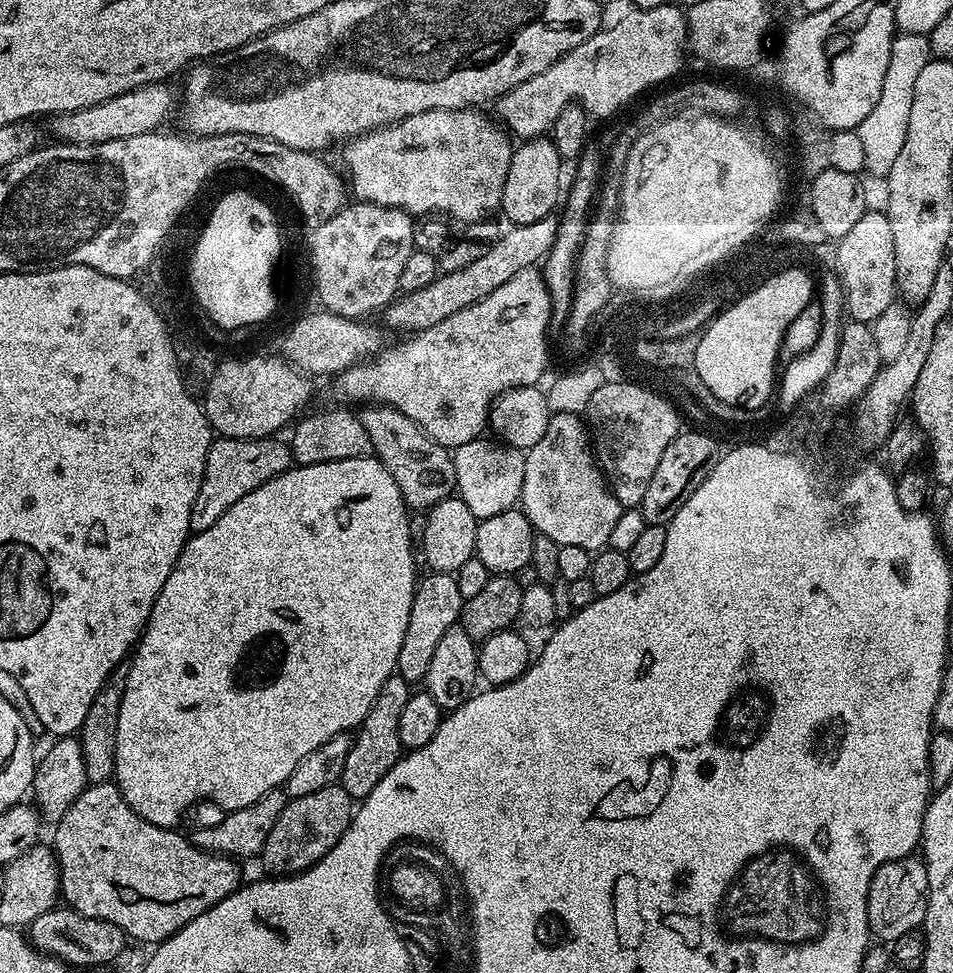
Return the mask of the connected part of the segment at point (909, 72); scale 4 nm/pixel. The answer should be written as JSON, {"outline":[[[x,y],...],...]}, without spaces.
{"outline":[[[900,34],[893,39],[878,102],[874,102],[874,110],[870,110],[855,129],[862,140],[864,166],[869,173],[872,171],[874,175],[886,178],[890,170],[894,170],[894,161],[898,154],[902,154],[902,146],[906,142],[910,106],[914,102],[914,82],[918,82],[918,74],[922,74],[922,66],[926,66],[929,59],[928,42],[924,36]]]}

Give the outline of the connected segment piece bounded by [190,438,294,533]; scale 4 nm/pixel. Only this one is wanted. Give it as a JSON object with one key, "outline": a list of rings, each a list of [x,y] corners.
{"outline":[[[253,438],[250,440],[213,439],[210,450],[206,454],[206,466],[202,474],[202,482],[198,486],[198,498],[194,498],[194,506],[190,510],[190,529],[193,533],[210,530],[238,498],[250,494],[258,486],[262,486],[270,478],[280,475],[293,467],[292,449],[287,443],[279,444],[276,438]]]}

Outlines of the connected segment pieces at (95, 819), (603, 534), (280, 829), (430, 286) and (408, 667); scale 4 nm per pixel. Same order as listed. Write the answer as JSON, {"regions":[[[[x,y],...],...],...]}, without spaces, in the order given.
{"regions":[[[[112,782],[103,784],[89,783],[80,797],[72,803],[70,810],[66,810],[66,814],[55,825],[55,828],[56,844],[54,843],[54,851],[56,862],[60,865],[60,894],[63,903],[67,907],[74,909],[75,912],[81,912],[84,916],[99,918],[99,920],[105,920],[106,922],[114,922],[114,926],[122,929],[129,941],[141,940],[144,944],[156,946],[165,940],[169,940],[179,928],[186,927],[191,920],[198,918],[198,914],[202,914],[206,910],[213,908],[218,902],[222,902],[222,898],[226,898],[230,893],[235,892],[242,884],[240,868],[236,865],[239,863],[233,857],[205,850],[199,843],[197,843],[198,845],[191,844],[186,837],[179,836],[179,831],[163,828],[162,826],[154,826],[150,822],[146,822],[146,818],[142,818],[132,809],[124,800],[124,796],[119,788]]],[[[527,449],[525,455],[525,480],[522,482],[519,499],[522,501],[522,511],[528,515],[537,533],[549,536],[558,545],[577,544],[589,550],[600,550],[611,541],[614,530],[606,526],[606,506],[608,500],[613,500],[614,494],[608,486],[608,481],[596,482],[600,472],[594,472],[595,455],[580,456],[580,450],[533,450]]],[[[338,782],[313,794],[293,797],[266,838],[266,845],[260,855],[260,862],[268,871],[265,873],[272,876],[295,875],[311,868],[337,844],[353,815],[354,801]]],[[[550,215],[538,218],[538,222],[509,227],[509,232],[498,237],[492,248],[490,244],[482,258],[470,262],[470,266],[462,266],[462,270],[457,272],[437,275],[436,279],[431,280],[426,286],[397,295],[383,309],[385,322],[392,328],[402,328],[408,332],[406,334],[415,334],[450,318],[450,314],[458,314],[458,310],[477,304],[482,298],[494,294],[498,286],[514,279],[522,270],[536,268],[554,246],[559,224],[559,219],[555,215]]],[[[432,572],[425,580],[423,577],[417,583],[408,619],[408,629],[404,635],[404,645],[398,654],[398,674],[403,680],[423,681],[426,670],[430,666],[430,658],[434,658],[434,646],[438,646],[438,638],[442,638],[446,630],[450,630],[458,623],[460,613],[464,610],[464,602],[455,575]]]]}

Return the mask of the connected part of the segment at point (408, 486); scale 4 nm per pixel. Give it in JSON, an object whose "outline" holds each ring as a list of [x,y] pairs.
{"outline":[[[371,405],[359,411],[360,421],[370,436],[373,453],[398,484],[409,509],[427,510],[439,500],[449,499],[455,491],[453,455],[443,444],[429,436],[408,415],[388,405]]]}

